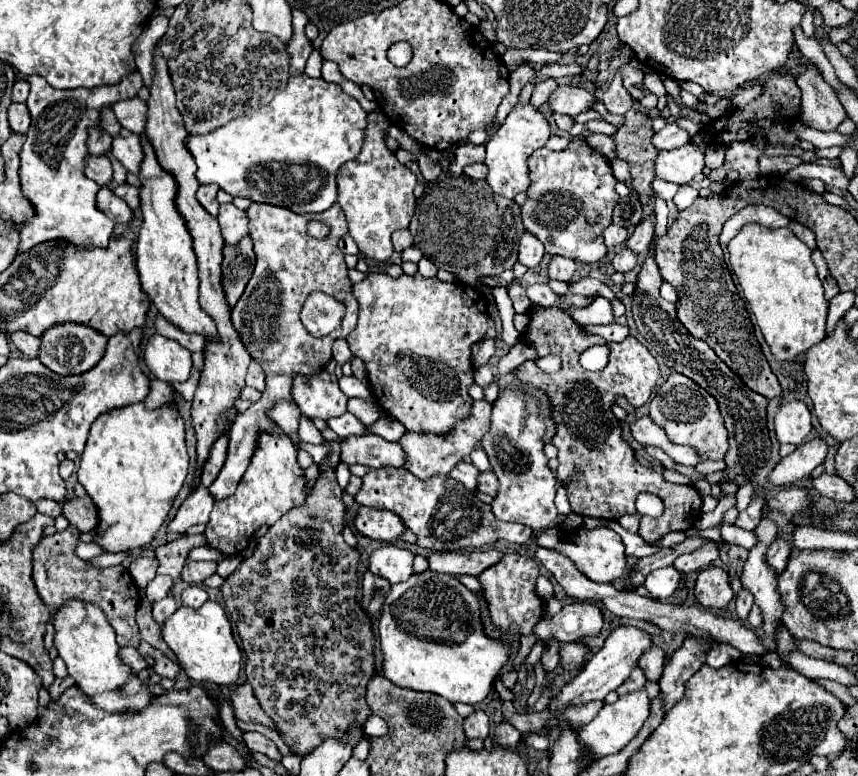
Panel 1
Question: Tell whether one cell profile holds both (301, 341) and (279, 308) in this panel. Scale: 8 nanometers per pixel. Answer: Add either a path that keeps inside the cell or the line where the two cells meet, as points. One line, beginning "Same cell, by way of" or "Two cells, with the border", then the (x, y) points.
Same cell, by way of (288, 325)

